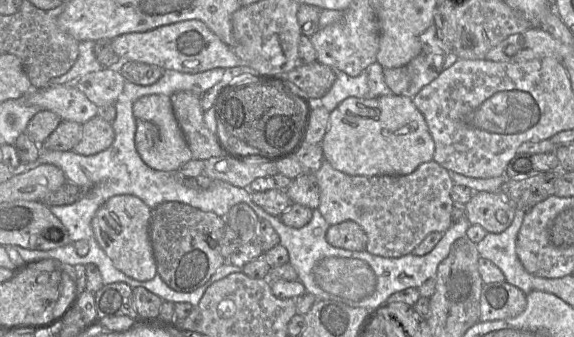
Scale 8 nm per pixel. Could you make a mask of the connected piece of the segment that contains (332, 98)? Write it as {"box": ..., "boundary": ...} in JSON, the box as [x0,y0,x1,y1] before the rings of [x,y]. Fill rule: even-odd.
{"box":[313,70,368,112],"boundary":[[[366,70],[356,77],[351,77],[343,71],[336,71],[336,80],[328,93],[319,101],[313,101],[315,106],[321,105],[331,112],[348,97],[366,98],[368,92]]]}

